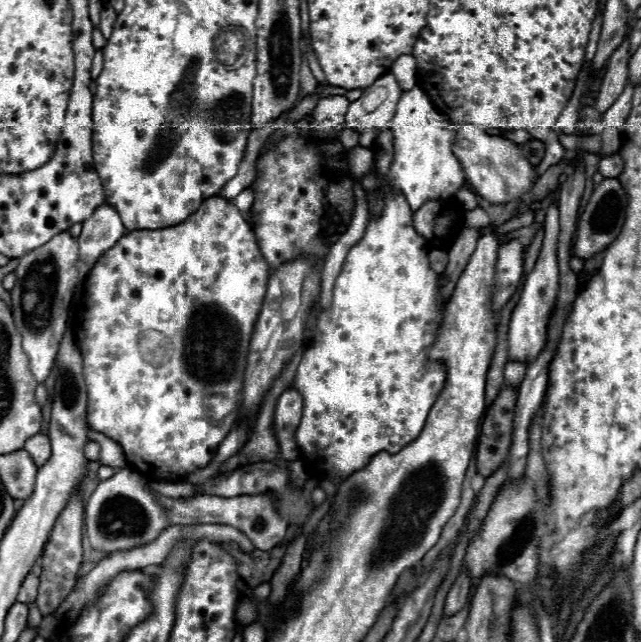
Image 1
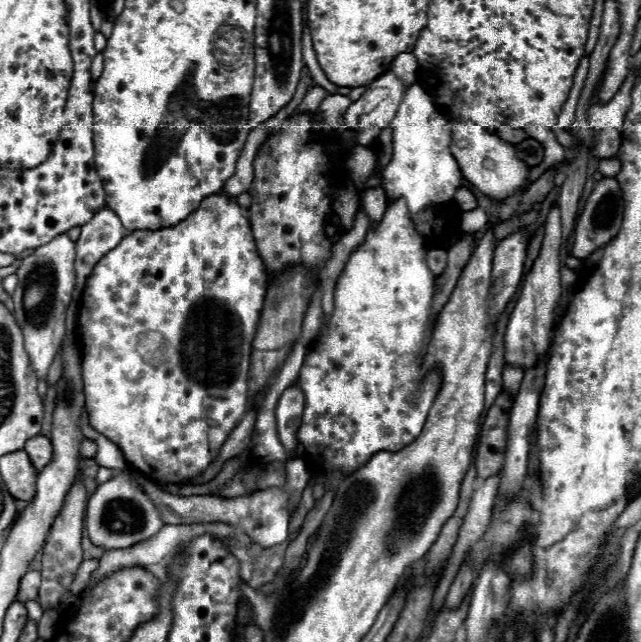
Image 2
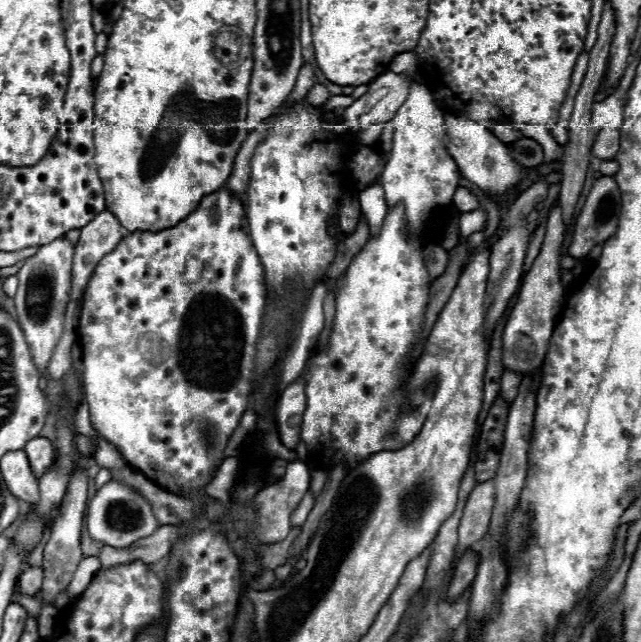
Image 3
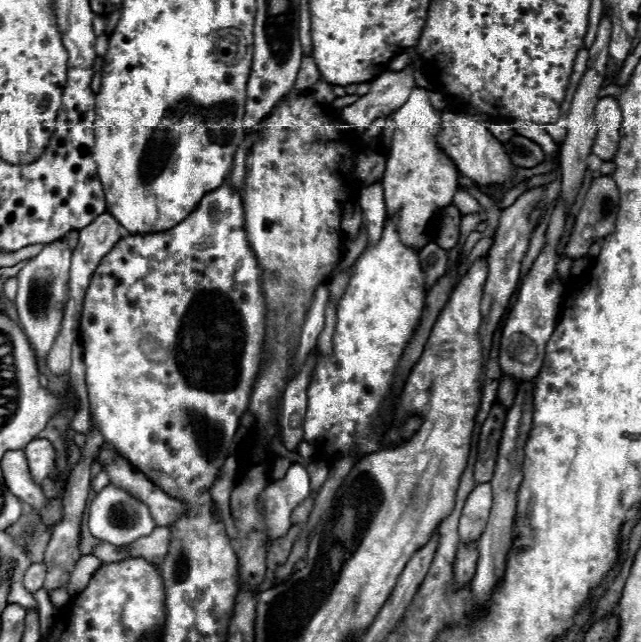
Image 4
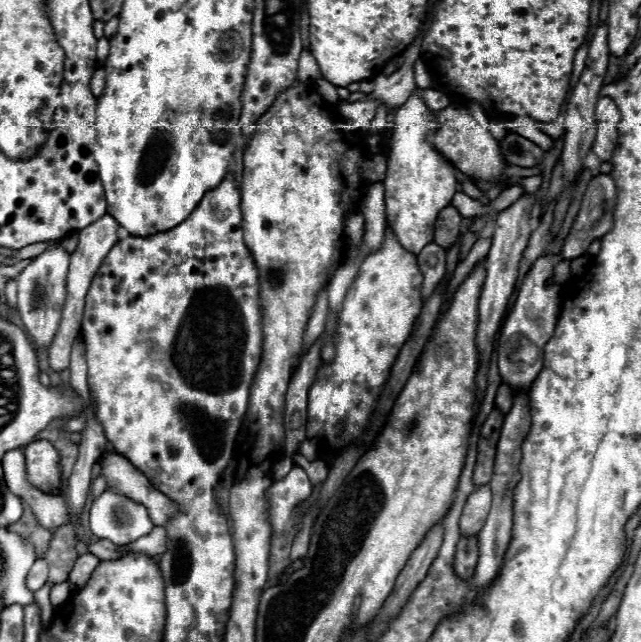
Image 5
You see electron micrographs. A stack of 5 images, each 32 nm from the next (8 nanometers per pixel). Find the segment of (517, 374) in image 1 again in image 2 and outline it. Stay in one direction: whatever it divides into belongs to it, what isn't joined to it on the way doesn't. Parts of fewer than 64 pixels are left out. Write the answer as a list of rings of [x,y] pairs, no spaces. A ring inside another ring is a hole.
[[[506,366],[504,372],[502,372],[502,386],[504,386],[504,392],[508,392],[512,398],[516,396],[518,388],[520,388],[520,382],[524,378],[524,372],[520,368],[512,368],[512,366]]]

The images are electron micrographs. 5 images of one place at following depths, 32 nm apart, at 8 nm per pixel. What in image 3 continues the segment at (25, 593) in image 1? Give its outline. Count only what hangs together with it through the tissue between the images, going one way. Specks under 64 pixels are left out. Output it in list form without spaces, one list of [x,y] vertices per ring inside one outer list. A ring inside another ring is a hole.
[[[30,566],[20,578],[20,586],[26,594],[34,596],[42,588],[42,580],[44,580],[44,570],[40,566]]]

